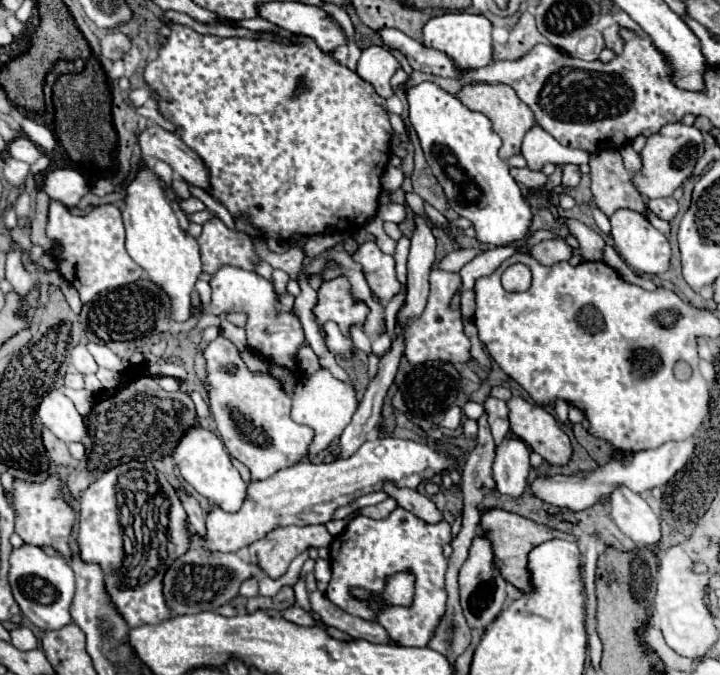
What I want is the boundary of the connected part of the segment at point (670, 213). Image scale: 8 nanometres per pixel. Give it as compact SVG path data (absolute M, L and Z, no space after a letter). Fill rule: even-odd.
M655 198L655 200L649 200L647 202L647 206L649 206L649 210L653 212L653 214L657 214L661 220L671 220L671 218L675 218L675 214L677 214L677 202L675 202L675 198Z

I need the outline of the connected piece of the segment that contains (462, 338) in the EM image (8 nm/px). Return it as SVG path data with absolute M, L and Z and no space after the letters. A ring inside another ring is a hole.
M439 268L431 270L429 276L431 292L427 306L421 316L411 318L403 328L403 340L405 340L405 356L411 364L423 364L431 360L443 360L443 362L469 362L469 338L463 332L463 316L461 310L451 308L453 296L461 290L461 276L457 272L445 272Z

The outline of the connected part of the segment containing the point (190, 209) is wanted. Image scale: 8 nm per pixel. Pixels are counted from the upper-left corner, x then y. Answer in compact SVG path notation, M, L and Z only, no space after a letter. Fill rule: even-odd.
M177 196L177 201L181 209L187 214L192 214L195 212L203 211L206 209L206 206L199 199L191 196L188 200L183 200Z

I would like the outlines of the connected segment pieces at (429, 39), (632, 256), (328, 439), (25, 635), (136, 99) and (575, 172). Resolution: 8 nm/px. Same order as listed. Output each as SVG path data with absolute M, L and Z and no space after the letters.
M447 12L443 16L431 18L423 28L423 44L445 52L459 72L469 72L487 66L491 58L491 22L485 16L465 14L465 12Z
M617 210L611 216L611 234L615 240L615 248L621 254L621 258L639 274L663 274L669 270L671 260L671 246L669 240L655 230L649 220L633 210Z
M327 368L317 370L315 374L303 376L291 396L293 406L291 406L291 420L297 424L305 424L315 432L313 442L309 444L309 452L305 456L305 460L315 458L319 452L323 452L335 438L341 436L341 432L345 430L345 426L349 424L349 420L353 418L353 414L359 408L359 400L357 400L357 388L353 386L353 382L343 382L337 380Z
M19 626L19 628L15 628L11 632L11 644L15 648L19 648L19 650L35 650L39 646L39 640L37 640L37 636L29 628Z
M148 86L146 88L131 90L131 94L129 94L129 100L131 100L135 106L143 106L143 104L152 97L153 91Z
M565 164L565 166L563 166L563 184L565 184L567 188L573 188L573 186L579 184L579 180L581 180L579 166L575 166L575 164Z

